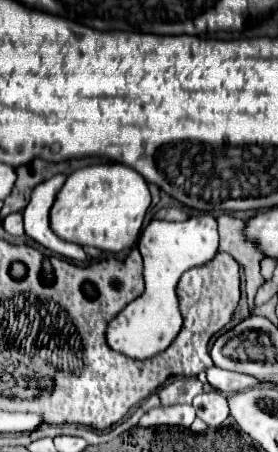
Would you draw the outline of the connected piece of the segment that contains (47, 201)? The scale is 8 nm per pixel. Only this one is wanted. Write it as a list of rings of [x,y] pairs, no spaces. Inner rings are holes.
[[[44,181],[32,189],[30,203],[24,209],[24,231],[30,239],[40,243],[42,247],[50,249],[56,255],[62,255],[70,261],[86,261],[86,253],[80,245],[62,241],[58,235],[52,233],[48,223],[48,211],[56,199],[58,189],[64,181]]]

